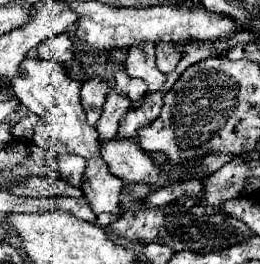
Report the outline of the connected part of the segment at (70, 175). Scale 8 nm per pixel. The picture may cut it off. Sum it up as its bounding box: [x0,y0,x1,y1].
[57,155,85,187]

